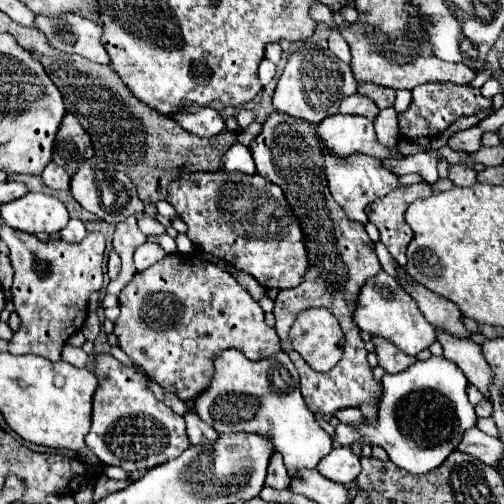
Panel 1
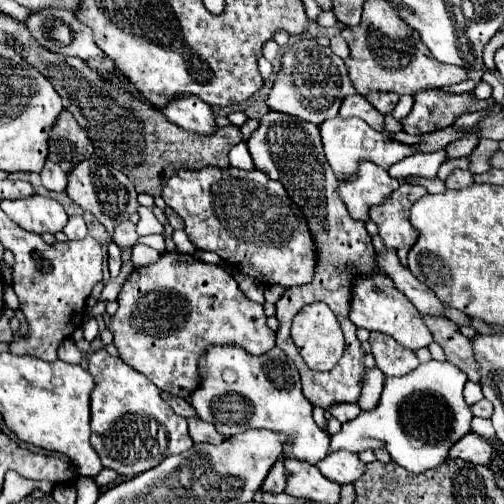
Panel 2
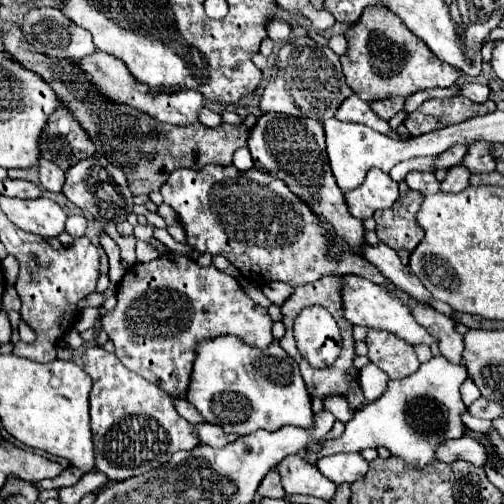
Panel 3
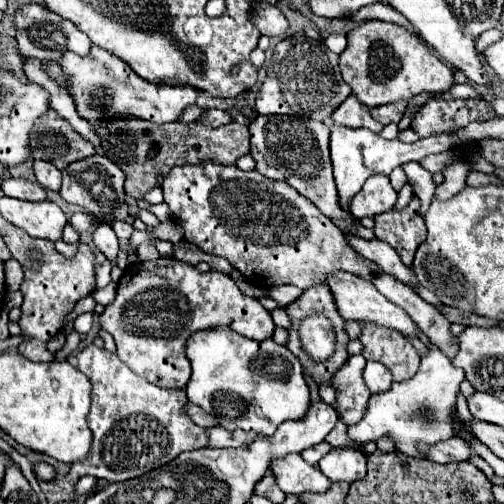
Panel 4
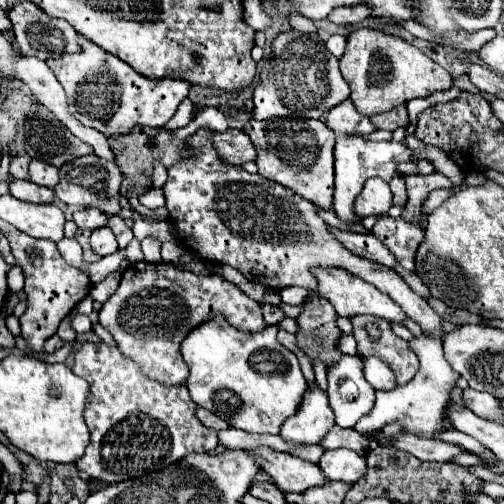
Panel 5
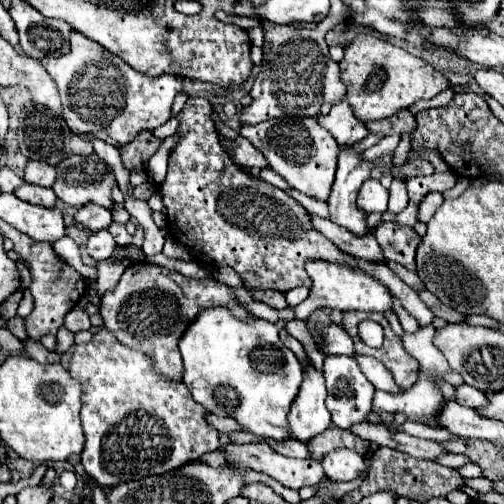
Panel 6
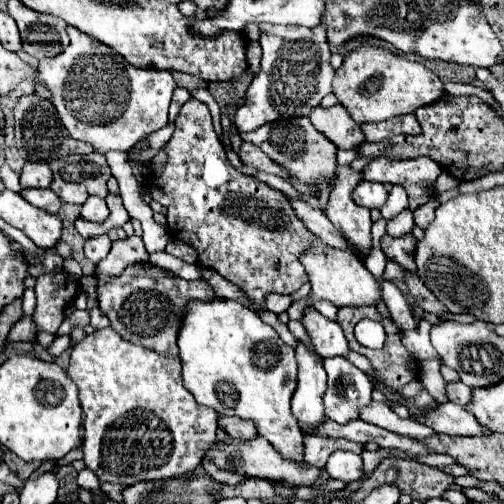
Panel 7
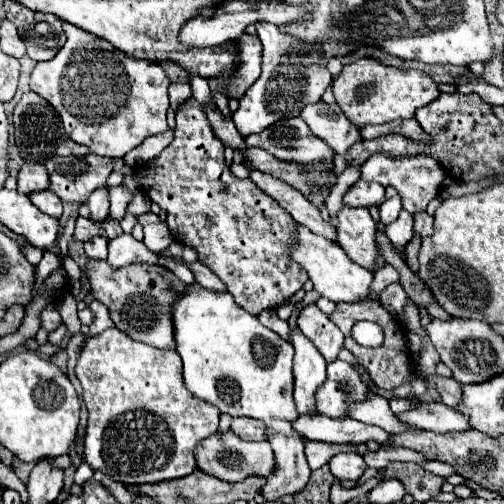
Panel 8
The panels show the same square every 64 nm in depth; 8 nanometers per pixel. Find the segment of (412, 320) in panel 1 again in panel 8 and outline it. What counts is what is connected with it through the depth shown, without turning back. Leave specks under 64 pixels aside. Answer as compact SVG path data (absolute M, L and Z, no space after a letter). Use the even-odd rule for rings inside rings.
M298 226L298 244L290 256L308 272L308 278L314 282L314 290L320 296L324 296L336 304L338 302L358 302L358 300L370 298L370 294L372 294L372 288L370 288L372 272L362 268L360 264L352 262L338 244L312 234L304 226Z

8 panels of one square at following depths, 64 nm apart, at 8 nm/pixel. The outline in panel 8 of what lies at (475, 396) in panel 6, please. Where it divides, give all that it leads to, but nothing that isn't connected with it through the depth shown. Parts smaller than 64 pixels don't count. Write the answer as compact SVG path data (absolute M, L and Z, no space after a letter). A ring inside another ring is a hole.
M438 378L436 380L436 388L438 388L444 404L450 404L450 406L458 406L460 404L460 400L462 400L462 384L458 380Z

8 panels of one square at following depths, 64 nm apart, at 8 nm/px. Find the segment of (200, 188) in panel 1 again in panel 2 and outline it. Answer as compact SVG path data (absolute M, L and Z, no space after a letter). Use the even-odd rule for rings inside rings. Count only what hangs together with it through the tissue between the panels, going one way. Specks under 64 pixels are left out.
M202 168L184 170L174 174L164 190L164 202L184 220L184 232L198 250L216 252L224 262L230 262L240 272L256 278L262 284L280 284L284 288L308 284L314 274L314 244L308 232L306 220L302 218L296 204L288 198L284 186L278 180L270 180L260 170L238 170L238 168Z

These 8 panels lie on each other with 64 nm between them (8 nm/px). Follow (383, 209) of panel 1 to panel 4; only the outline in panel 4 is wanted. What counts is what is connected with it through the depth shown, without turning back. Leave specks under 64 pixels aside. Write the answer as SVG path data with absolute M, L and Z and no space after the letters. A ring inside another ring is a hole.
M410 200L406 208L402 210L388 210L374 218L374 234L376 238L388 242L398 256L404 260L404 264L412 266L412 258L420 242L426 240L426 226L420 216L420 202Z

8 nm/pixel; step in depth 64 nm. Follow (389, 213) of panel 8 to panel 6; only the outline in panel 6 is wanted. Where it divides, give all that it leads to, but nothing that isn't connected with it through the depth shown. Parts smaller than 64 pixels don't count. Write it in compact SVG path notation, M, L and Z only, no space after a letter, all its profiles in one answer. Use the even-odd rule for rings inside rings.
M392 180L392 186L389 188L388 210L392 212L402 212L408 205L408 194L405 182L402 180Z

